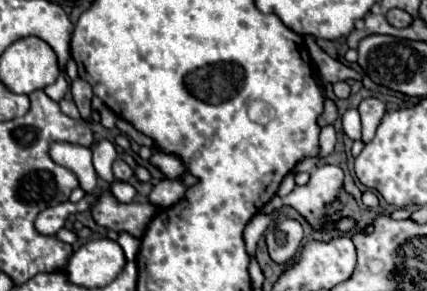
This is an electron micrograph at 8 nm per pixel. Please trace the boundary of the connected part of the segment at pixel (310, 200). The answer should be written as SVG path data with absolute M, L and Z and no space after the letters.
M321 165L321 167L317 167L317 169L311 171L311 179L309 179L307 185L295 187L295 189L293 189L287 197L283 197L283 199L271 199L261 211L271 211L271 209L275 209L275 207L291 205L291 207L297 209L315 229L321 229L323 223L327 221L327 217L323 215L323 207L331 205L331 203L337 199L341 187L343 187L343 171L341 171L339 167L335 167L335 165Z

